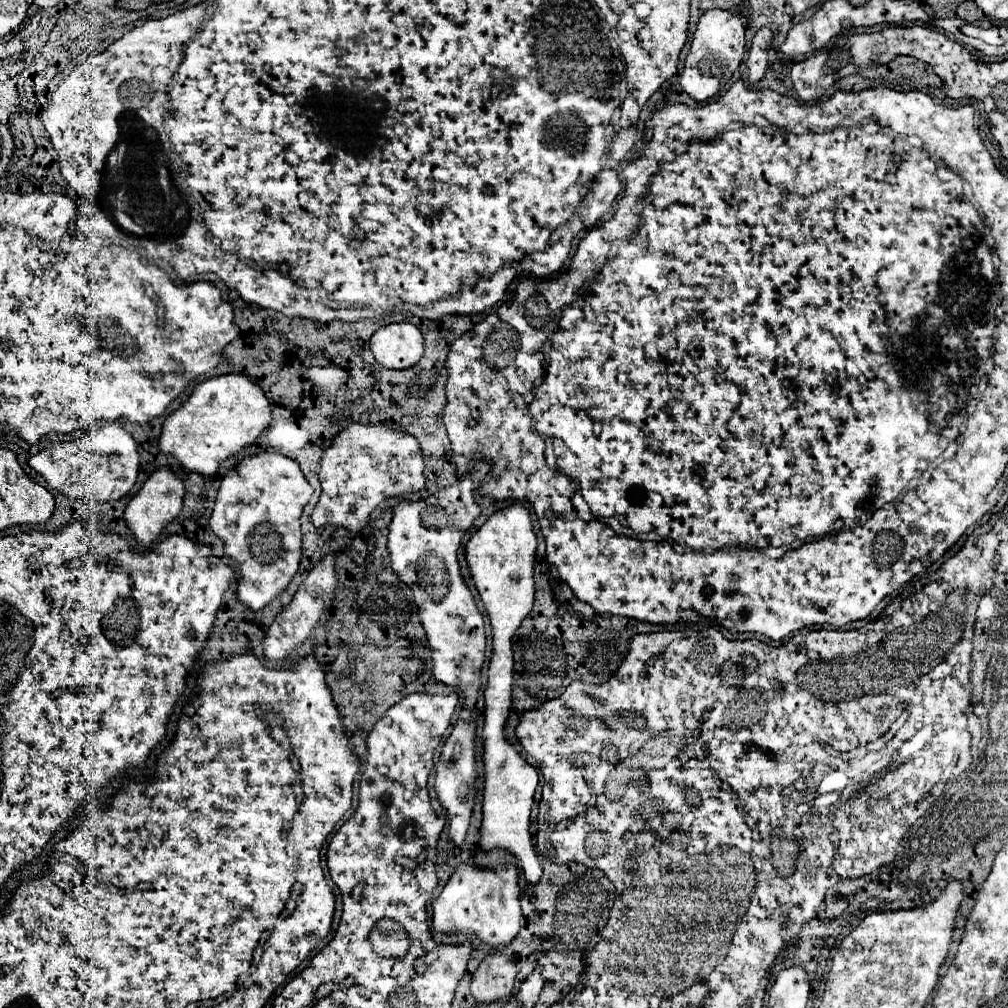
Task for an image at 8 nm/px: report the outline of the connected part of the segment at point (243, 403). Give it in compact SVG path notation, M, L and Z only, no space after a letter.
M221 375L207 379L195 387L187 403L171 413L163 423L159 449L173 455L183 471L211 477L223 459L253 445L257 437L271 425L271 405L263 391L243 375Z

